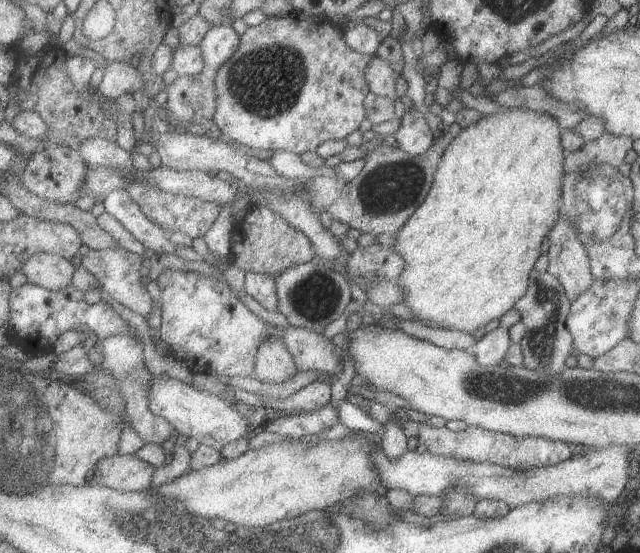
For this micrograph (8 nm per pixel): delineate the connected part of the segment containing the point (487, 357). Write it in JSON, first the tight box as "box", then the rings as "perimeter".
{"box":[471,326,513,368],"perimeter":[[[498,326],[496,329],[486,332],[486,334],[471,348],[476,362],[482,368],[500,365],[505,360],[505,354],[513,342],[510,340],[508,328]]]}

